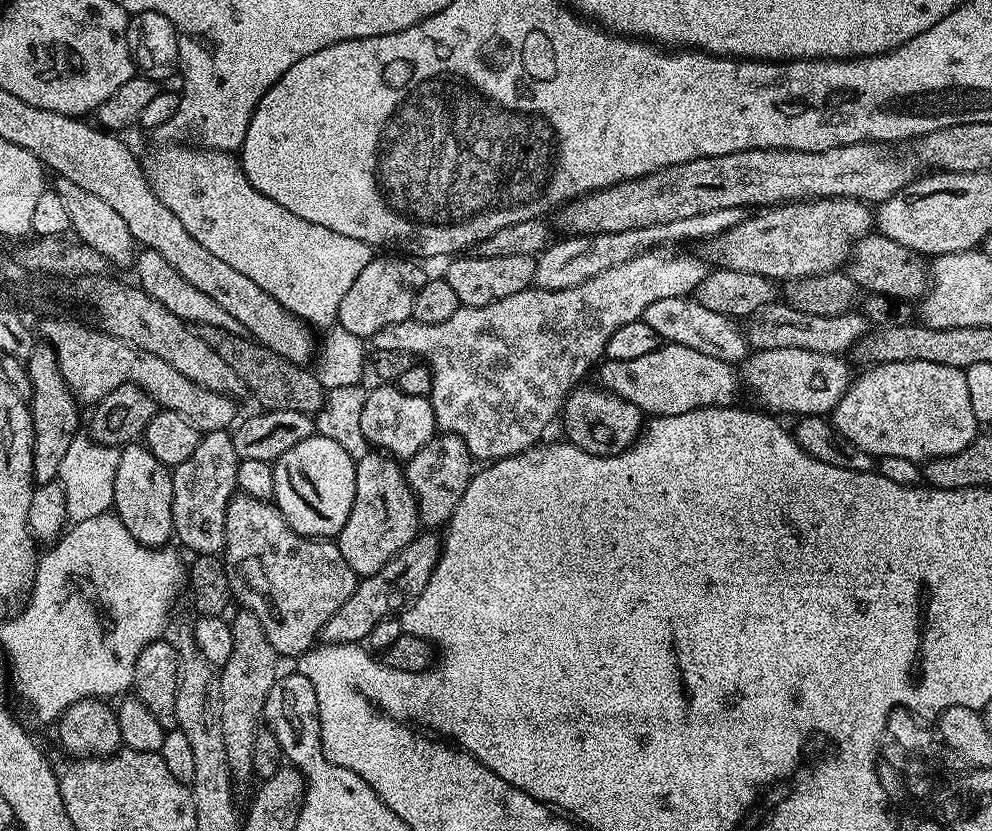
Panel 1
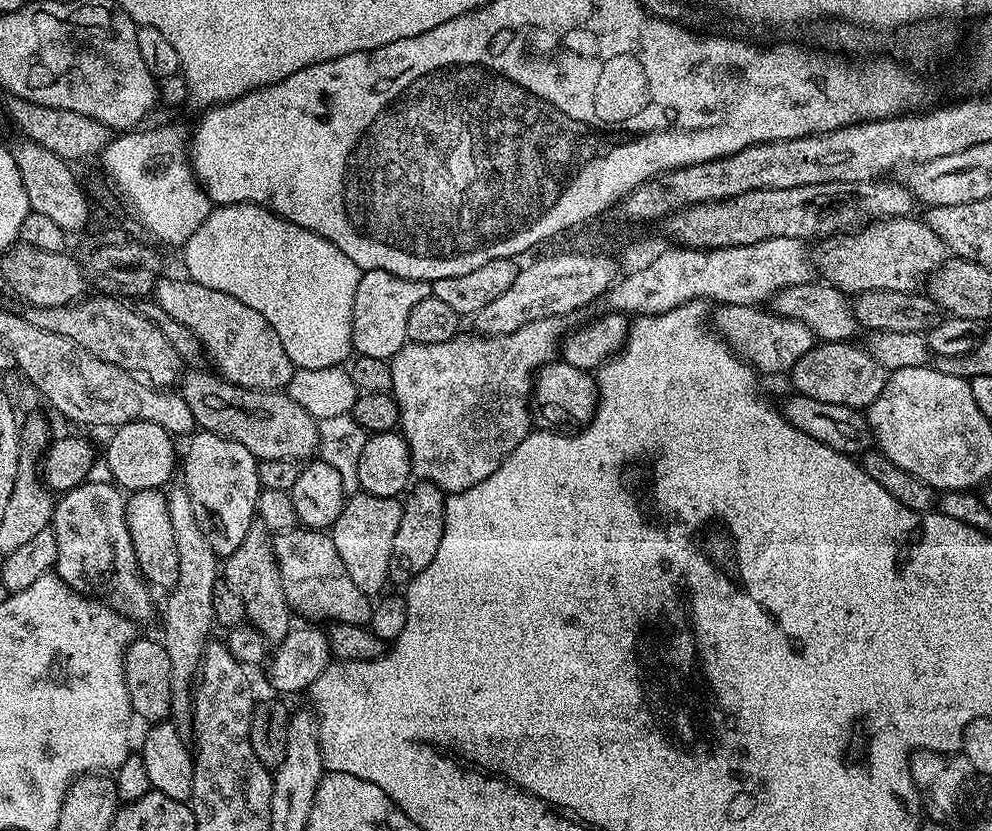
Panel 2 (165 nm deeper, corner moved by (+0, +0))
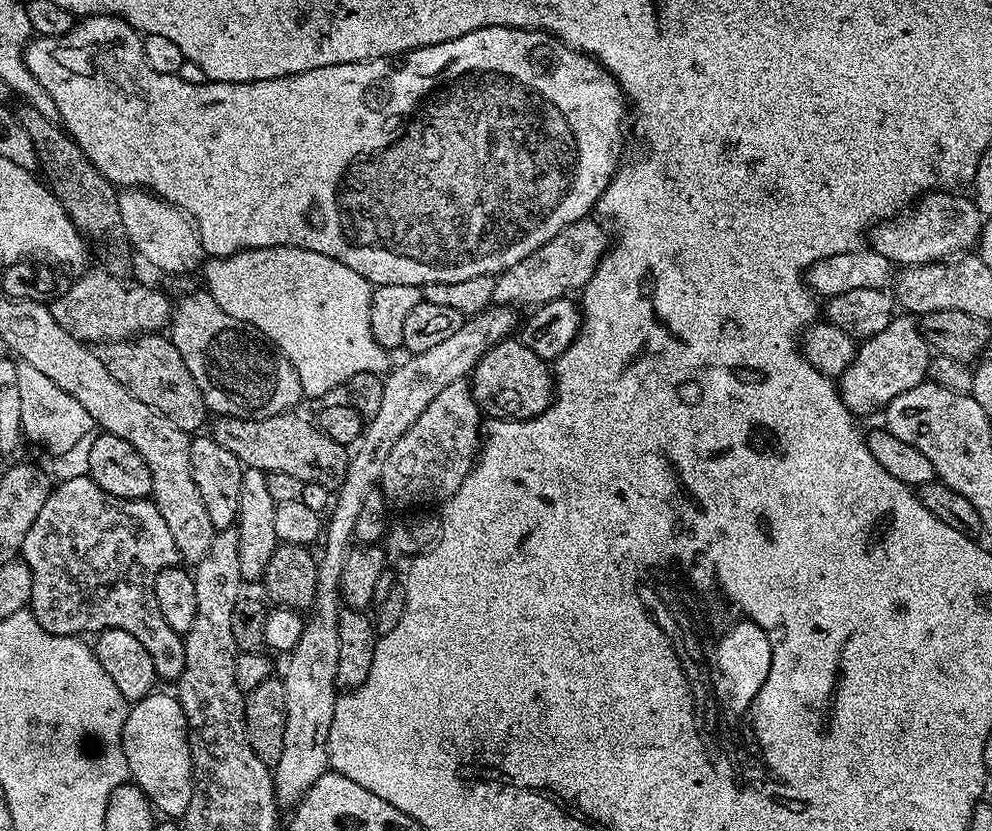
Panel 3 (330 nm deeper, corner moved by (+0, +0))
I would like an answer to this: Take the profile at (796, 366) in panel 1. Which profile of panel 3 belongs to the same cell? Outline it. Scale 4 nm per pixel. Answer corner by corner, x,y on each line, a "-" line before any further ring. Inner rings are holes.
908,314
893,315
886,330
857,347
850,366
838,377
840,397
853,414
868,412
871,408
883,410
898,394
906,394
906,390
914,390
914,386
925,383
929,359
928,341
917,321

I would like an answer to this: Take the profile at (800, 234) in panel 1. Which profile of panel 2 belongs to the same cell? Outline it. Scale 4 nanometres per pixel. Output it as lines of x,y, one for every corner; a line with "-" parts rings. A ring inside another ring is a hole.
900,217
894,220
878,220
855,232
841,234
825,239
820,248
818,268
824,271
823,279
834,284
843,292
859,294
862,292
877,292
890,290
894,292
915,293
933,274
939,273
949,259
948,246
930,230
928,224
917,218

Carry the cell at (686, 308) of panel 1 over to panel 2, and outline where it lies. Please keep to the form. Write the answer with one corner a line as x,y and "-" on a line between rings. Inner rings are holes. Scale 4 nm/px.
728,305
717,307
714,312
714,328
723,339
728,341
733,352
747,360
759,373
791,373
792,367
804,354
816,347
818,341
810,326
794,322
794,318
778,316
771,310
760,306

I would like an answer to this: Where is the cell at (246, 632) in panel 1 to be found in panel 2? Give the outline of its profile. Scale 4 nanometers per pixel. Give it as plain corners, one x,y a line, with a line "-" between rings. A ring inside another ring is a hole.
259,522
253,523
250,534
246,534
242,546
238,546
238,550
234,550
234,554
230,554
223,561
222,580
242,598
247,623
255,626
269,645
275,646
282,642
282,638
286,638
290,630
290,609
276,565
272,542
273,537
265,530
264,525

